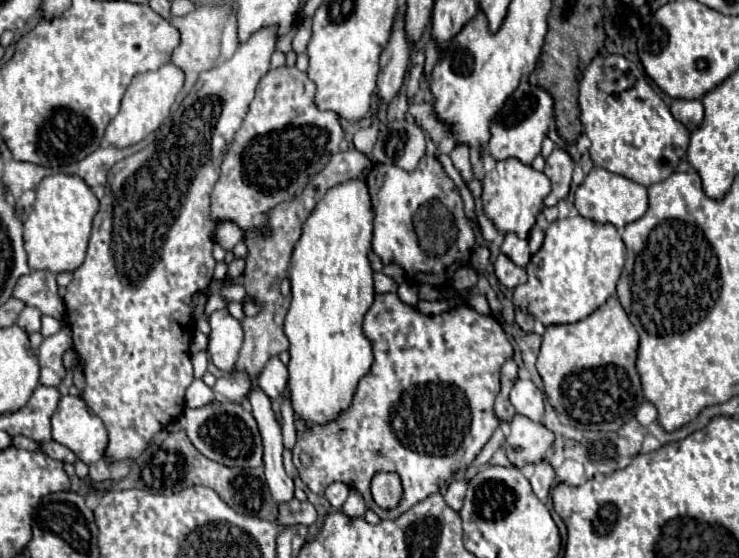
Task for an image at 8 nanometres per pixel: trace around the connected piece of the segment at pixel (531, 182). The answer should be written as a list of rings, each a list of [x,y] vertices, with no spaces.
[[[517,158],[499,160],[497,166],[483,178],[483,208],[487,218],[495,224],[499,232],[517,232],[523,240],[535,224],[535,216],[543,210],[543,200],[551,192],[551,182],[543,172],[521,164]]]

